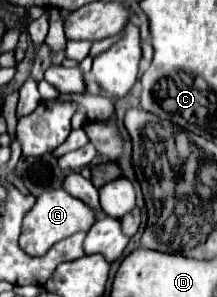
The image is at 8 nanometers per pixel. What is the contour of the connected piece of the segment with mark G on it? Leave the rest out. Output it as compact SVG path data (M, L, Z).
M62 188L52 190L48 194L38 196L34 208L26 214L22 224L22 234L20 234L20 248L30 256L42 256L58 240L64 240L76 232L88 232L96 220L98 216L88 204L84 204L82 200L76 200L74 196L68 196Z

